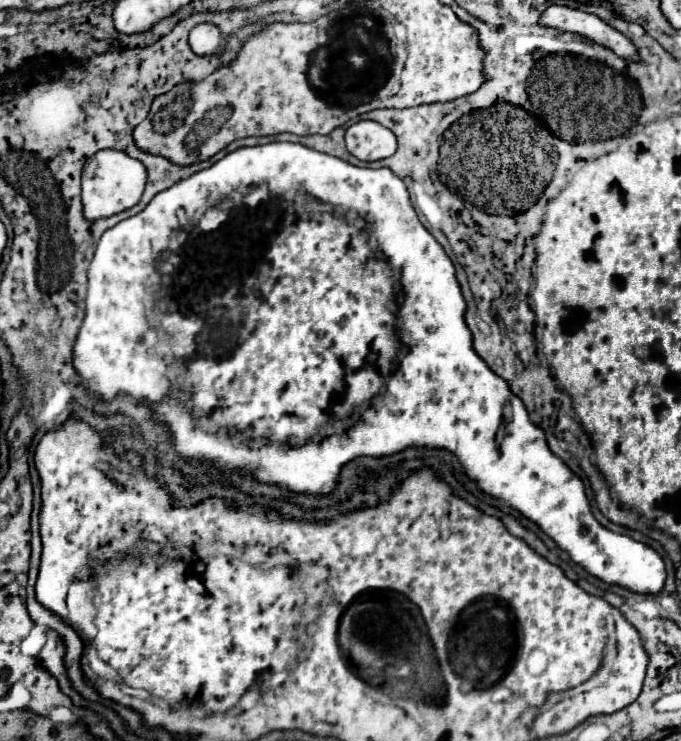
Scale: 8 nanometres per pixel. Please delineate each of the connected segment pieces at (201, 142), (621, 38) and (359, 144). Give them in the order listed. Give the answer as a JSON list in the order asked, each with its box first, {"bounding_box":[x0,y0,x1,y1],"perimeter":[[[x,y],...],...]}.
[{"bounding_box":[133,17,363,167],"perimeter":[[[319,17],[313,23],[273,23],[259,35],[251,37],[241,49],[237,61],[223,67],[199,83],[181,83],[169,93],[159,95],[145,121],[141,121],[133,131],[133,143],[151,155],[169,159],[175,165],[187,167],[213,157],[217,151],[225,149],[229,143],[245,137],[295,133],[295,135],[327,135],[335,127],[343,125],[355,115],[363,113],[363,105],[351,109],[337,107],[319,97],[309,83],[309,59],[311,53],[329,41],[329,29],[337,23],[335,17]]]},{"bounding_box":[541,5,639,63],"perimeter":[[[553,5],[541,15],[541,23],[547,27],[555,27],[559,31],[571,31],[583,35],[589,41],[611,49],[617,57],[631,63],[639,63],[639,53],[633,41],[623,33],[619,33],[617,29],[609,27],[597,15],[583,13],[579,9],[569,9],[565,5]]]},{"bounding_box":[345,121,395,161],"perimeter":[[[375,121],[353,123],[345,133],[347,151],[361,161],[379,161],[395,153],[395,135]]]}]

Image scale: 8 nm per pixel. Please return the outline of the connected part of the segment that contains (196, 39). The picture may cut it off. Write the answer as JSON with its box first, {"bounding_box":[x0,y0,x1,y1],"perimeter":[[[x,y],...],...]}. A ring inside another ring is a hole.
{"bounding_box":[189,23,225,55],"perimeter":[[[201,23],[191,29],[189,33],[189,45],[197,55],[221,55],[225,51],[225,37],[223,33],[211,25],[211,23]]]}

